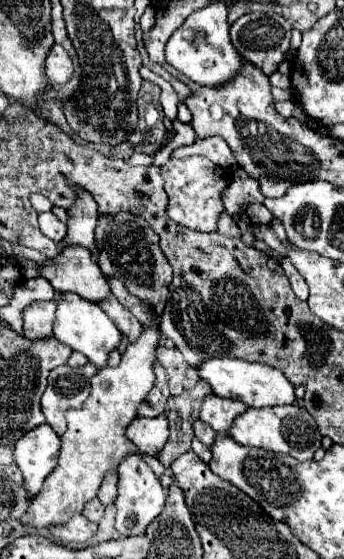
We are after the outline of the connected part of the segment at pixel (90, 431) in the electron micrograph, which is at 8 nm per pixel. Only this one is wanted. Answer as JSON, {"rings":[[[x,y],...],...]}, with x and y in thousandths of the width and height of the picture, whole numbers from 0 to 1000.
{"rings":[[[445,562],[445,576],[416,587],[410,605],[392,615],[375,615],[352,651],[340,658],[294,658],[265,680],[265,705],[230,733],[201,733],[195,769],[177,780],[177,809],[166,837],[131,855],[119,880],[84,894],[78,916],[55,927],[67,941],[96,945],[142,945],[183,941],[218,919],[241,916],[247,898],[282,887],[294,859],[311,844],[340,841],[340,826],[358,823],[375,809],[398,809],[398,801],[369,787],[363,769],[381,751],[398,744],[398,726],[422,716],[433,698],[445,694],[445,648],[451,623],[462,612],[456,569]]]}

